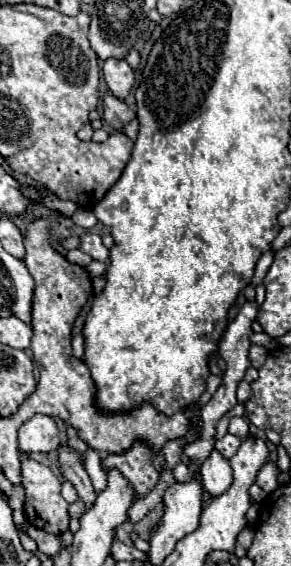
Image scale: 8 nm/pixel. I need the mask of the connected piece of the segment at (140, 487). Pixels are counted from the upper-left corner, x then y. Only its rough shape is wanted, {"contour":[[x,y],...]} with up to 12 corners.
{"contour":[[142,440],[106,454],[102,470],[118,470],[144,498],[160,478],[156,452]]}

